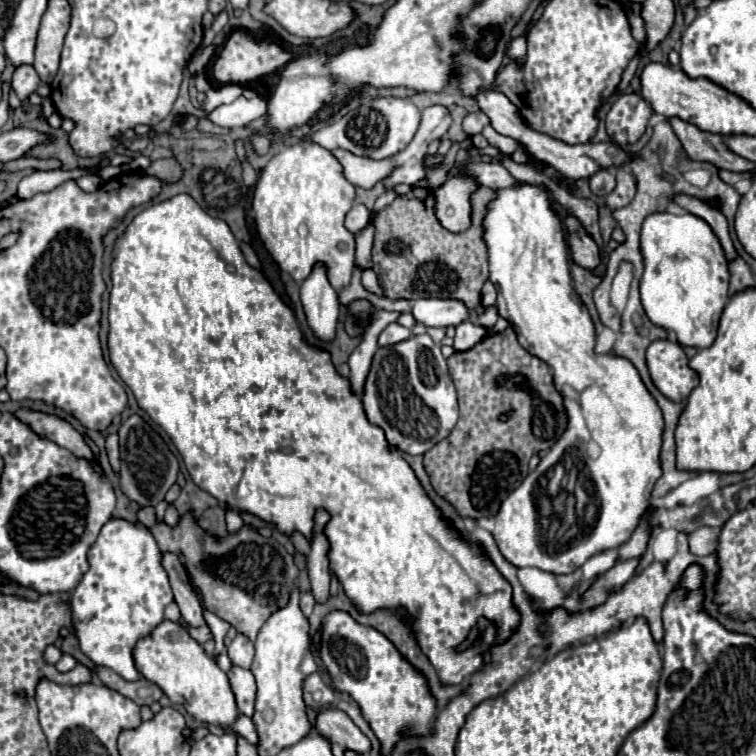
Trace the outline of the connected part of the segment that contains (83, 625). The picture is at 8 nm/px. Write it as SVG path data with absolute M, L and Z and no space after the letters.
M112 518L100 530L98 540L90 548L88 562L90 562L90 570L84 574L84 578L72 592L72 624L80 640L80 650L94 664L118 672L124 680L138 680L140 674L134 668L132 648L140 636L150 634L152 628L164 620L162 612L166 604L174 600L170 584L168 584L168 576L160 564L160 548L154 536L146 530L146 526Z

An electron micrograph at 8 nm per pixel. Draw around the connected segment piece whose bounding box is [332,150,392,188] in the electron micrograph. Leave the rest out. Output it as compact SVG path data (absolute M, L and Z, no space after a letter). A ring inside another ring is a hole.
M334 150L332 156L342 164L344 176L360 188L372 188L376 182L386 178L392 170L392 160L370 160L366 156L354 156L348 150Z

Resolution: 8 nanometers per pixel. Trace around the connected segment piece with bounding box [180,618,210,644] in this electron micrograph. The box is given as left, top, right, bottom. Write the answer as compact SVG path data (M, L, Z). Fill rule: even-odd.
M180 618L180 624L188 630L188 634L190 634L198 644L204 644L204 642L210 638L210 630L208 630L208 628L194 628L194 626L188 626L188 624L184 622L184 618Z

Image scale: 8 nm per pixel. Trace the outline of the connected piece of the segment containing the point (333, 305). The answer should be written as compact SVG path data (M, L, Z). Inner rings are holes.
M318 264L312 274L302 282L300 300L314 334L322 340L332 340L340 314L340 304L336 290L326 278L324 266Z

